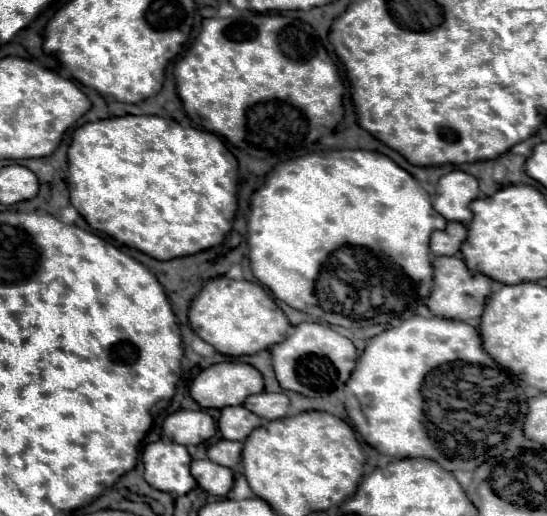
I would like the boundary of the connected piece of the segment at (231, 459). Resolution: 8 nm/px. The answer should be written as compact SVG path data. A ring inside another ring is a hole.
M219 440L207 448L207 458L227 466L227 468L237 468L241 462L241 442L231 442L231 440Z

